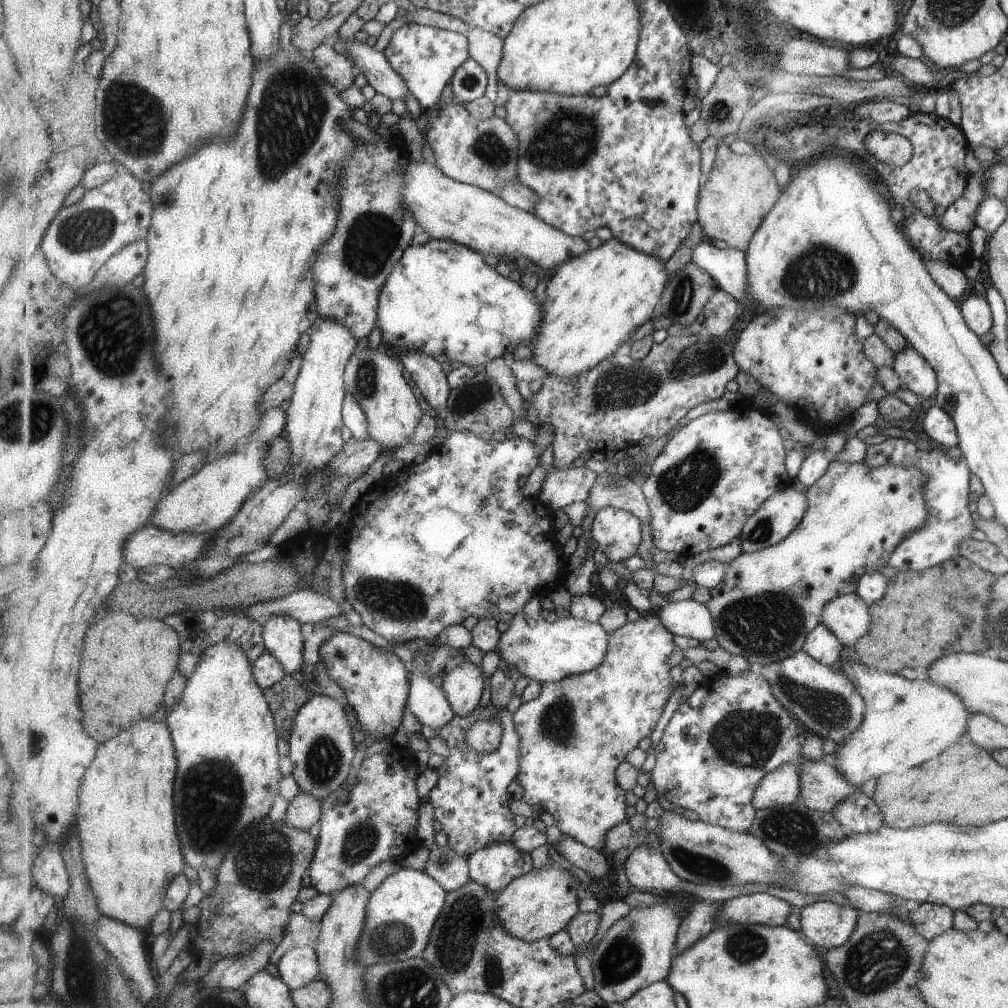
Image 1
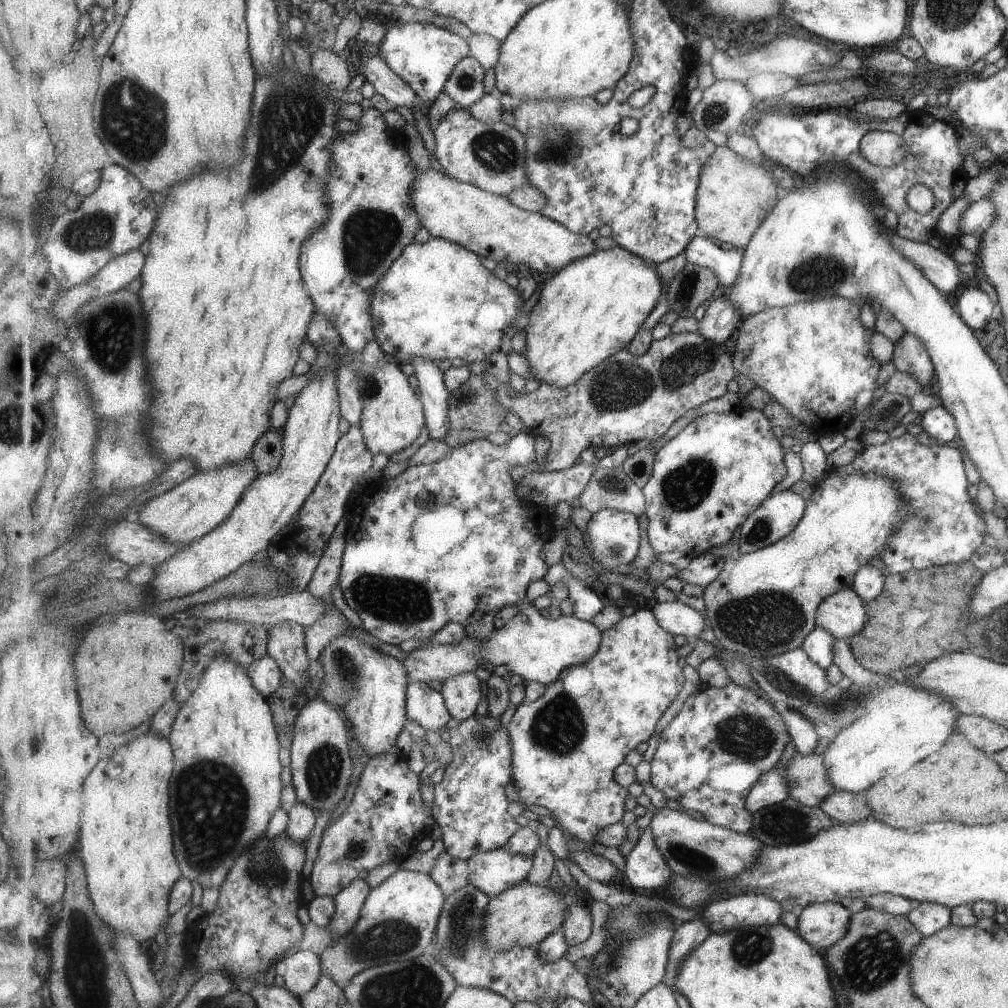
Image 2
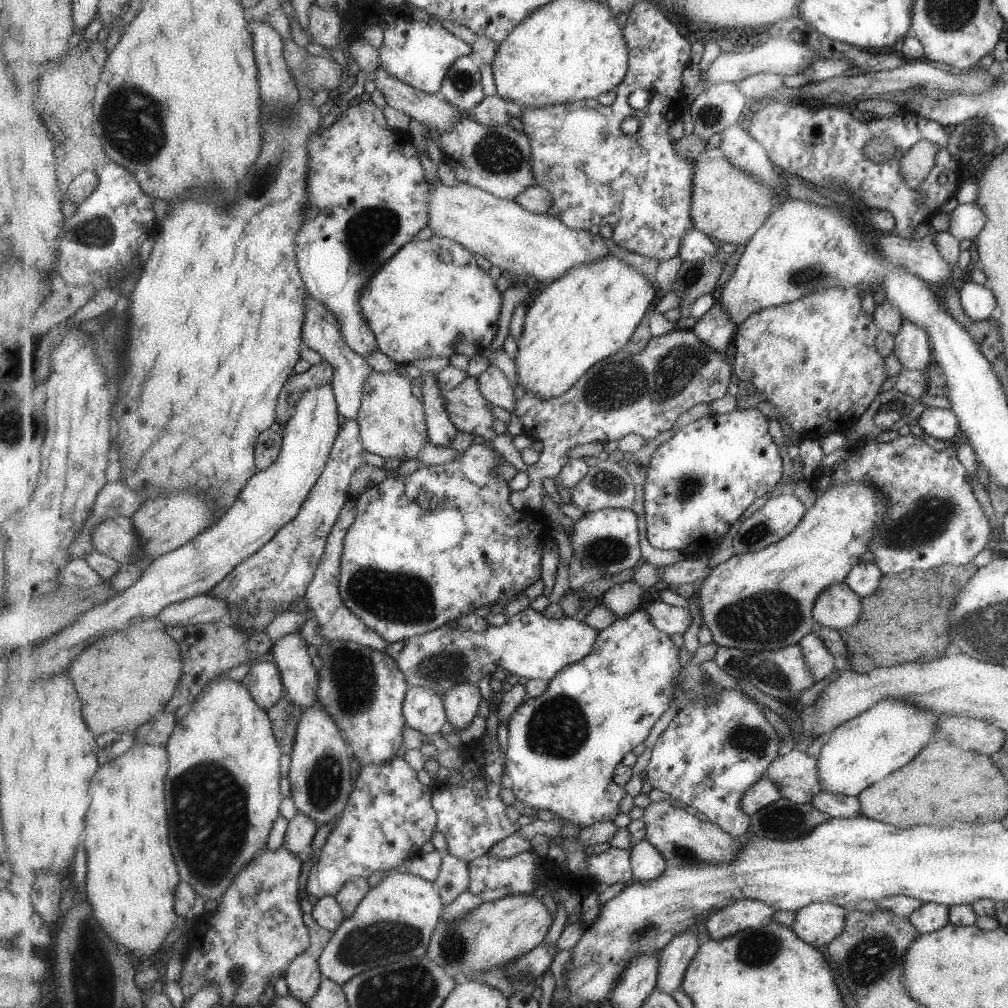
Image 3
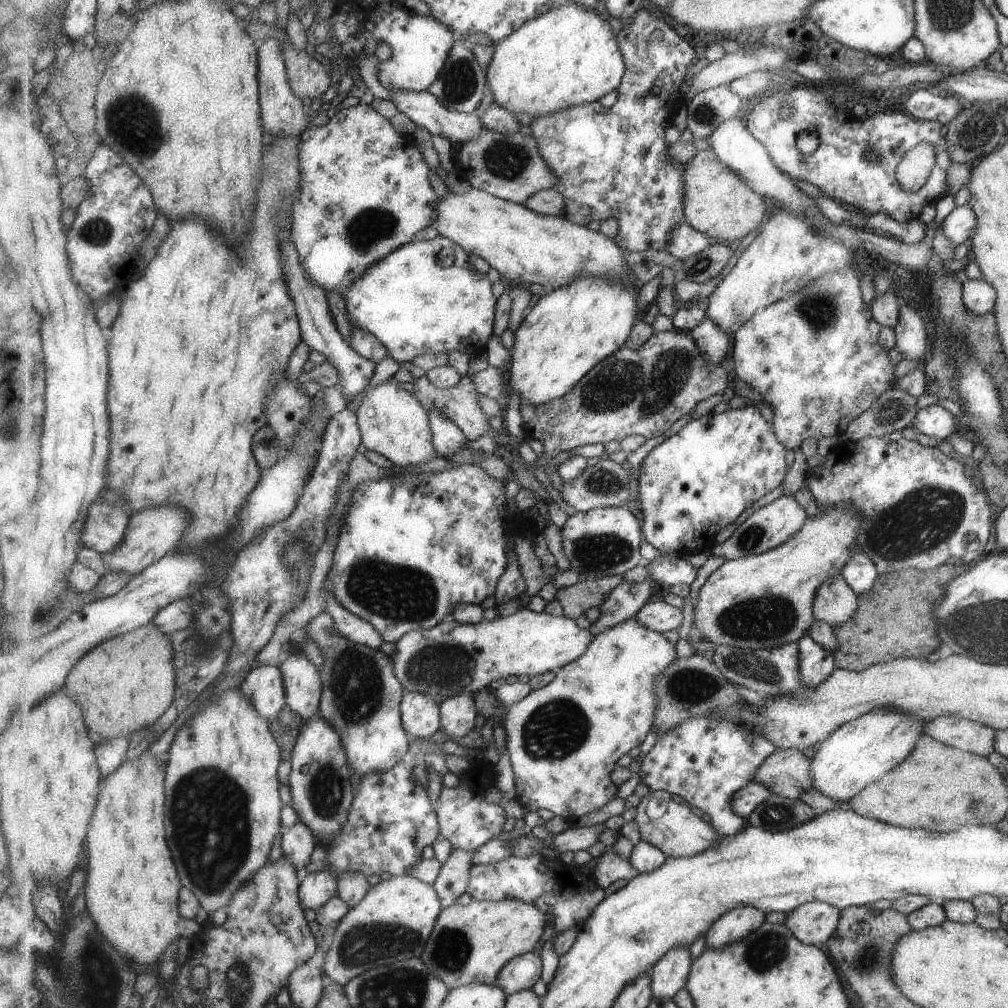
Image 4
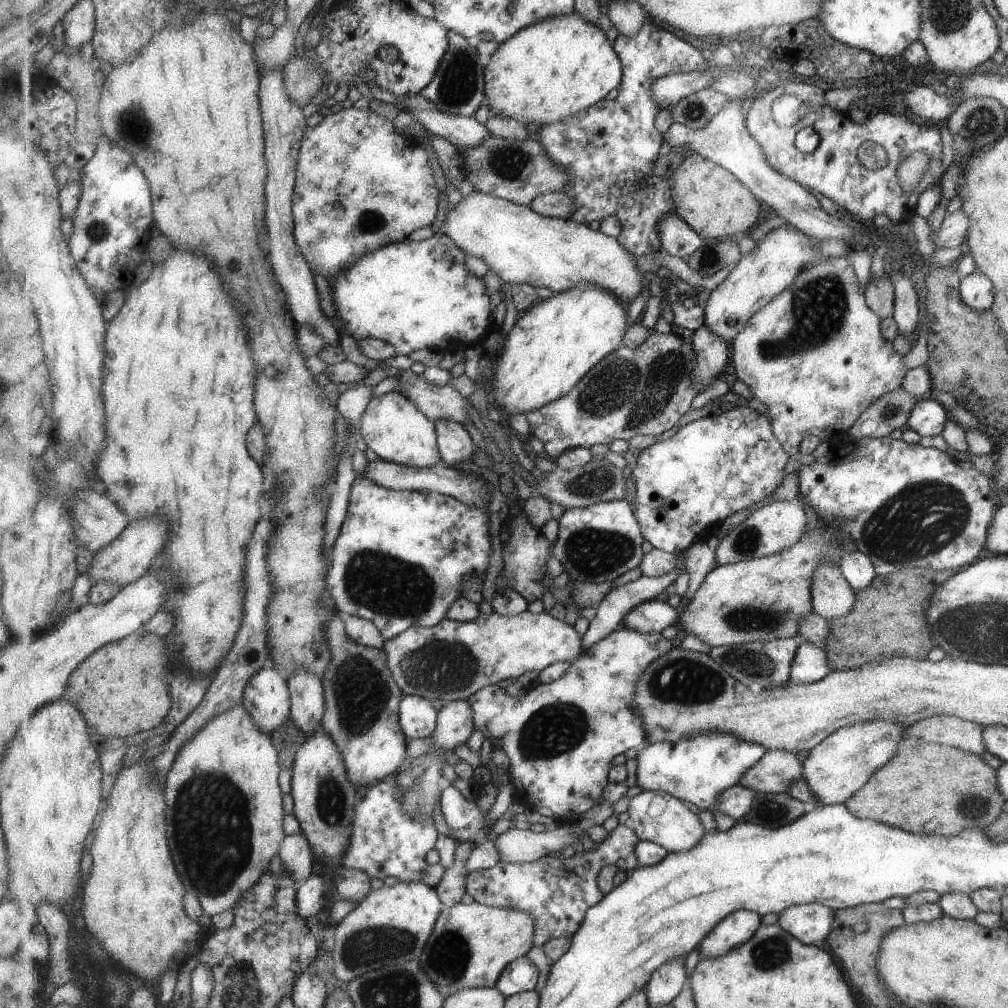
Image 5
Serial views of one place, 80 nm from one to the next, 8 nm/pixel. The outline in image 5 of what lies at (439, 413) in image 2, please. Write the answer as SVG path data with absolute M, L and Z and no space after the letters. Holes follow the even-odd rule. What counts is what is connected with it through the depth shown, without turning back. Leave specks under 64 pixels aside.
M439 418L435 426L442 461L452 466L471 461L477 446L463 425Z

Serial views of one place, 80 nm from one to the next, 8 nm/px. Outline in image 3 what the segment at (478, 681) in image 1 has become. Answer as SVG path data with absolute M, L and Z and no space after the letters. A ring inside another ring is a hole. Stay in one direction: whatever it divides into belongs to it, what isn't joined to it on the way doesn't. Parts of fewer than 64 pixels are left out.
M461 683L444 694L448 722L458 730L473 724L484 710L484 699L477 685Z

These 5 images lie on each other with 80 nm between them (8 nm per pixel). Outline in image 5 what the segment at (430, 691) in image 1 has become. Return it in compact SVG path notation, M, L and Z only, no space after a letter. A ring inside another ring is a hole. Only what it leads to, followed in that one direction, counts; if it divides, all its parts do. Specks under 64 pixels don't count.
M405 695L400 705L401 727L410 740L431 737L437 729L439 711L429 698Z

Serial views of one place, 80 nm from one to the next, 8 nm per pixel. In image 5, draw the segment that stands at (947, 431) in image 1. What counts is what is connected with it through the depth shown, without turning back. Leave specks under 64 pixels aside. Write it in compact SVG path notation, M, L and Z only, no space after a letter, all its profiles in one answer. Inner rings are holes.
M926 397L921 398L907 418L905 429L910 429L919 435L936 436L945 428L945 422L950 419L949 412L939 406L936 401Z

